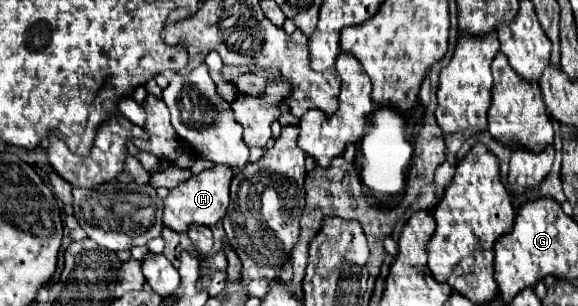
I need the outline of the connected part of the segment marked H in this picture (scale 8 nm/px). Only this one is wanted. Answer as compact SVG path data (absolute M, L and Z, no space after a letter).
M215 166L211 170L203 170L201 174L189 178L187 182L179 184L171 190L171 194L165 198L165 212L163 212L163 224L175 232L187 232L191 224L197 226L215 226L229 206L229 184L231 184L231 170L229 166Z

